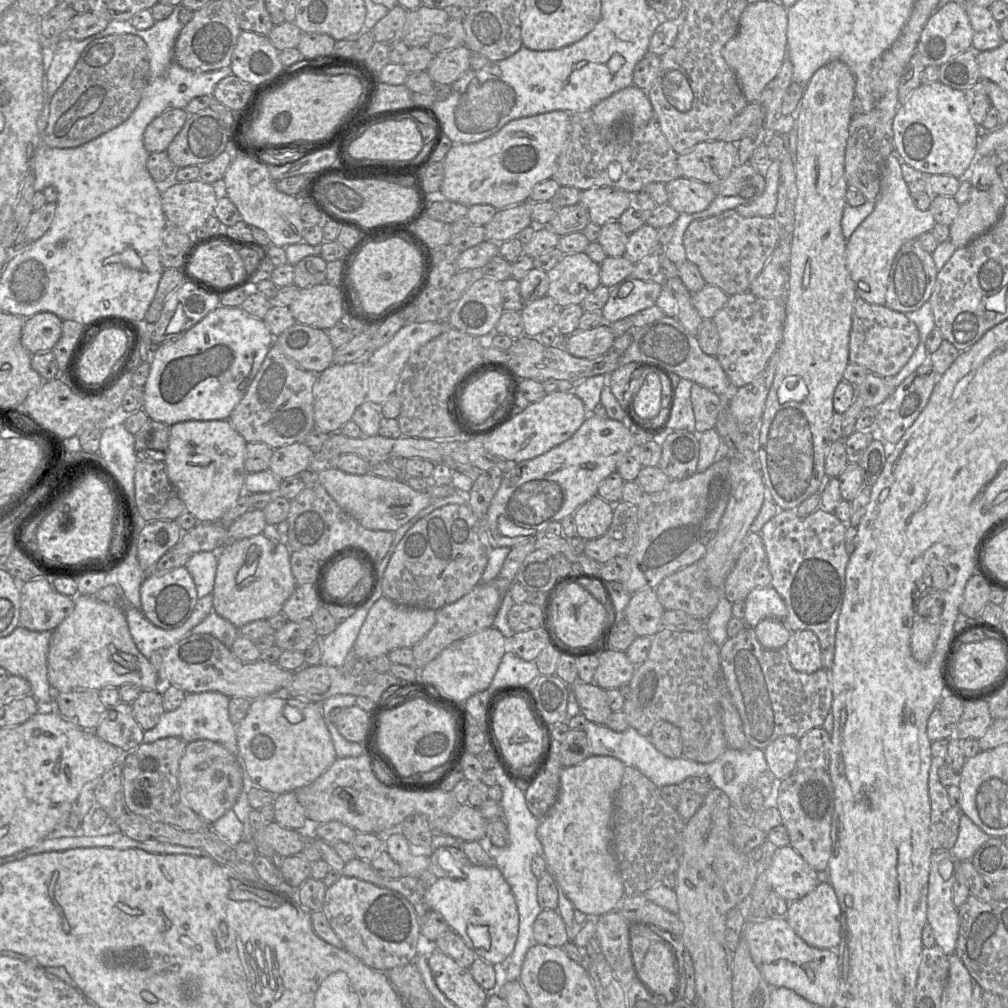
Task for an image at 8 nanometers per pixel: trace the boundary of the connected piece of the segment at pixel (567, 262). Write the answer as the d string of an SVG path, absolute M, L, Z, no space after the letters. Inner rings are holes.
M584 252L566 255L547 274L549 277L547 296L561 307L580 304L601 285L600 265Z

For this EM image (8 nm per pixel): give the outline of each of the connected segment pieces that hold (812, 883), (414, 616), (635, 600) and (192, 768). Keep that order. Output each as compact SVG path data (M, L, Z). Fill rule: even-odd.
M789 845L774 851L766 876L772 891L789 903L808 895L819 884L817 871Z
M382 596L370 608L354 644L355 655L372 660L381 655L388 655L392 650L413 647L434 626L436 611L418 607L399 605Z
M645 588L631 595L625 619L638 637L654 635L663 629L661 618L665 611L655 589Z
M211 740L188 743L179 766L180 795L184 803L209 825L235 805L243 787L243 775L235 756Z

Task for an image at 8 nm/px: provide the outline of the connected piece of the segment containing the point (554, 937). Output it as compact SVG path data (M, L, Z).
M542 910L533 924L533 938L537 945L561 947L569 940L565 923L557 910Z

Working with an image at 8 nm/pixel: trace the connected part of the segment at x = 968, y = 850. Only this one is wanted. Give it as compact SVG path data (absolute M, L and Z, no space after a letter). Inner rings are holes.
M961 813L958 837L950 851L961 862L971 860L975 852L989 840L990 837L991 836L982 831L967 815Z

